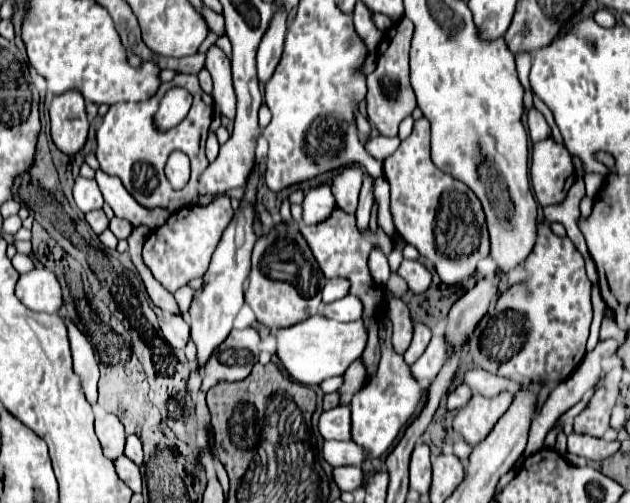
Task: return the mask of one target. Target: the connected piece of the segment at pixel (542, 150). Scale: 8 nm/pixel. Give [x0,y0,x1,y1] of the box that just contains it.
[530,137,576,205]

